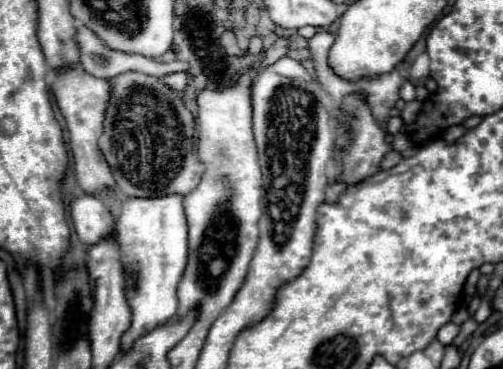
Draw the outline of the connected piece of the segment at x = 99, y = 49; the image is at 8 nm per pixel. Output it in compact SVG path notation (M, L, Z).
M86 26L76 28L74 42L80 52L80 64L82 68L98 78L114 78L126 72L142 72L150 76L164 76L170 72L186 72L186 62L156 62L144 56L136 54L124 54L116 50L108 50L94 32L90 32Z

